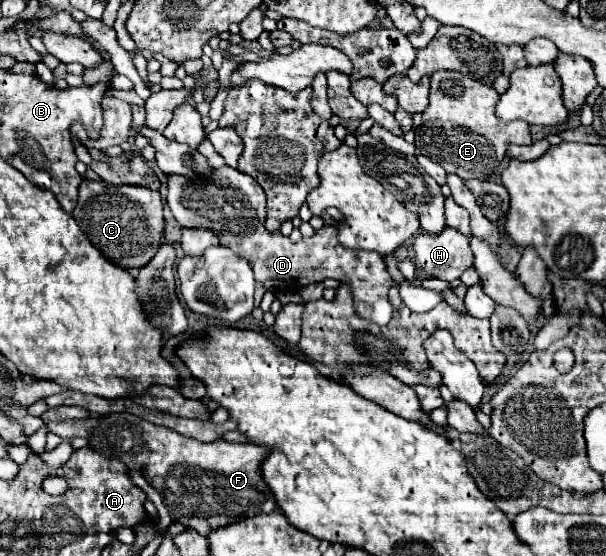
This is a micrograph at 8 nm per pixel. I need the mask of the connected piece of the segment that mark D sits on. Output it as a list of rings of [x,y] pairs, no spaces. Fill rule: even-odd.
[[[228,167],[228,179],[220,179],[220,171],[222,169],[214,169],[210,177],[206,175],[194,181],[184,177],[168,177],[168,205],[174,219],[182,227],[208,229],[216,233],[220,245],[232,249],[250,263],[256,281],[260,281],[266,289],[304,287],[326,277],[348,283],[354,293],[356,313],[378,325],[388,325],[394,311],[388,301],[388,289],[394,285],[394,281],[388,275],[380,253],[342,247],[334,225],[324,225],[310,239],[302,239],[298,243],[292,243],[282,233],[268,233],[264,229],[266,195],[258,181],[232,167]]]

